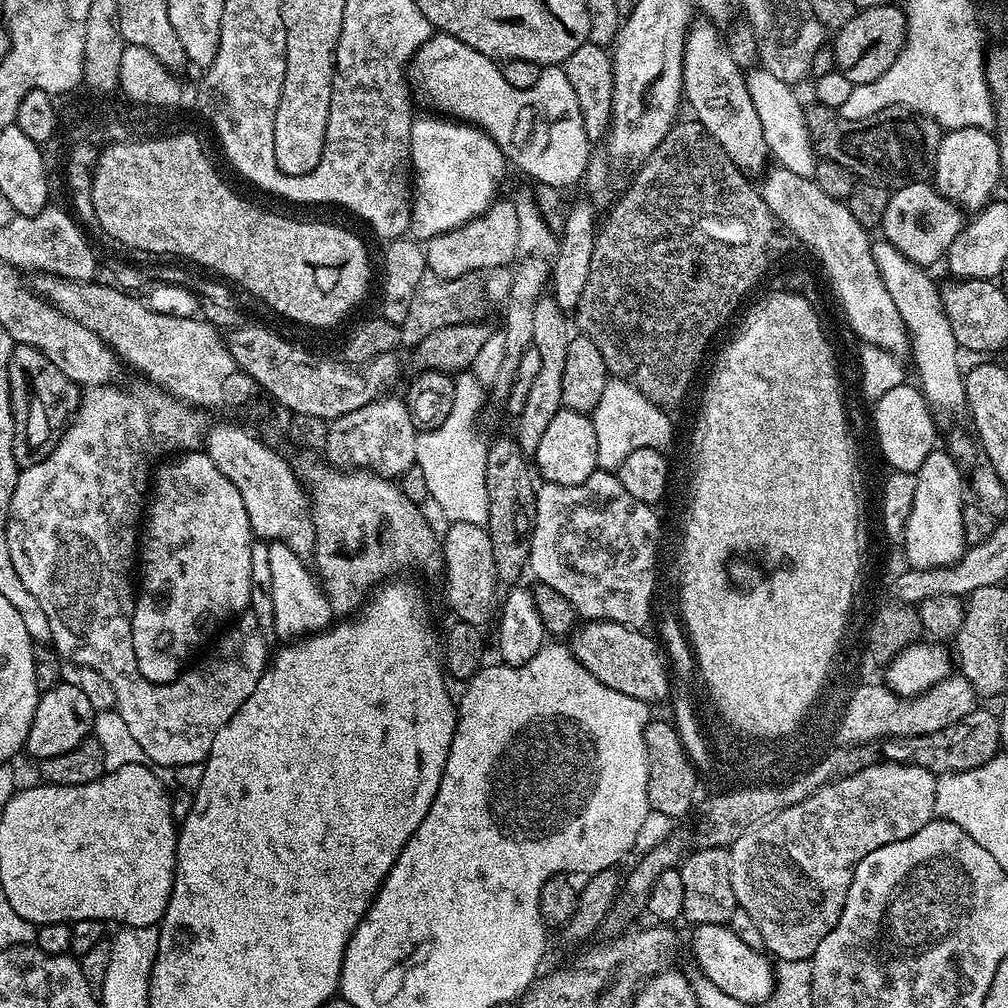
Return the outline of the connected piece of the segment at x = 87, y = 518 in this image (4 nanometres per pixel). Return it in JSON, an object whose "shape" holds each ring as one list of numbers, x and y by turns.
{"shape":[[112,384,85,387,76,415,55,441,49,456,34,466,19,469,8,507,10,560,14,562,14,570,18,570,18,578,22,578,22,586,26,586,26,590,38,598,38,606,46,610,51,647,60,654,72,652,77,665,97,668,106,682,114,686,115,711,119,712,122,722,126,722,130,734,134,734,134,742,142,746,153,765,165,764,168,770,174,770,183,764,203,764,207,760,218,730,257,688,269,663,270,651,264,641,265,629,249,610,232,625,224,644,214,650,212,660,204,668,184,676,180,684,172,688,152,688,136,676,132,644,128,644,128,612,132,612,128,564,132,564,136,524,146,516,154,469,169,454,195,449,199,445,196,443,205,439,206,423,203,411,176,399,159,386,140,388,136,396,116,387]]}

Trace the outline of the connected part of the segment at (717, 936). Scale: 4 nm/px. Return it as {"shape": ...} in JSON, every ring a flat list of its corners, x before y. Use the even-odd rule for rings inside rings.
{"shape":[[697,924,692,931,692,956,696,959,699,971,718,990,746,1002,749,1006,763,1005,772,997,774,983,774,964,764,952,750,950,738,934,728,924]]}

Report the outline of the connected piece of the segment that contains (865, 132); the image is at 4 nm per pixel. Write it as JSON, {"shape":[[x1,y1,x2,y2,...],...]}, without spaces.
{"shape":[[819,106,813,107,807,113,808,120,808,132,812,135,812,143,816,150,817,157,829,160,830,162,838,162,838,166,847,168,852,173,853,177,863,178,868,182,889,182,893,180,893,185,899,186,902,184,918,184,927,181,932,175,932,167,936,161,936,155,938,154,938,146,940,145,940,137,942,135,942,129,935,120,929,118,929,116,921,116,917,113,910,112,906,108,887,108,882,110,878,114,874,114,870,118,858,118,857,120,841,120,838,118,837,113,830,108,822,108]]}

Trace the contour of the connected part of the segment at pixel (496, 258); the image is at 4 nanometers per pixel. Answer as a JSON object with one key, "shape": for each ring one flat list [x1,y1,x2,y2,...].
{"shape":[[500,198,493,202,482,215,476,216,470,222,466,222,462,227,443,232,427,240,424,257,428,263,427,271,431,275,442,280,452,280,470,274,472,271,511,265,511,260,517,258,519,251,518,210,511,199,503,200,503,198]]}

